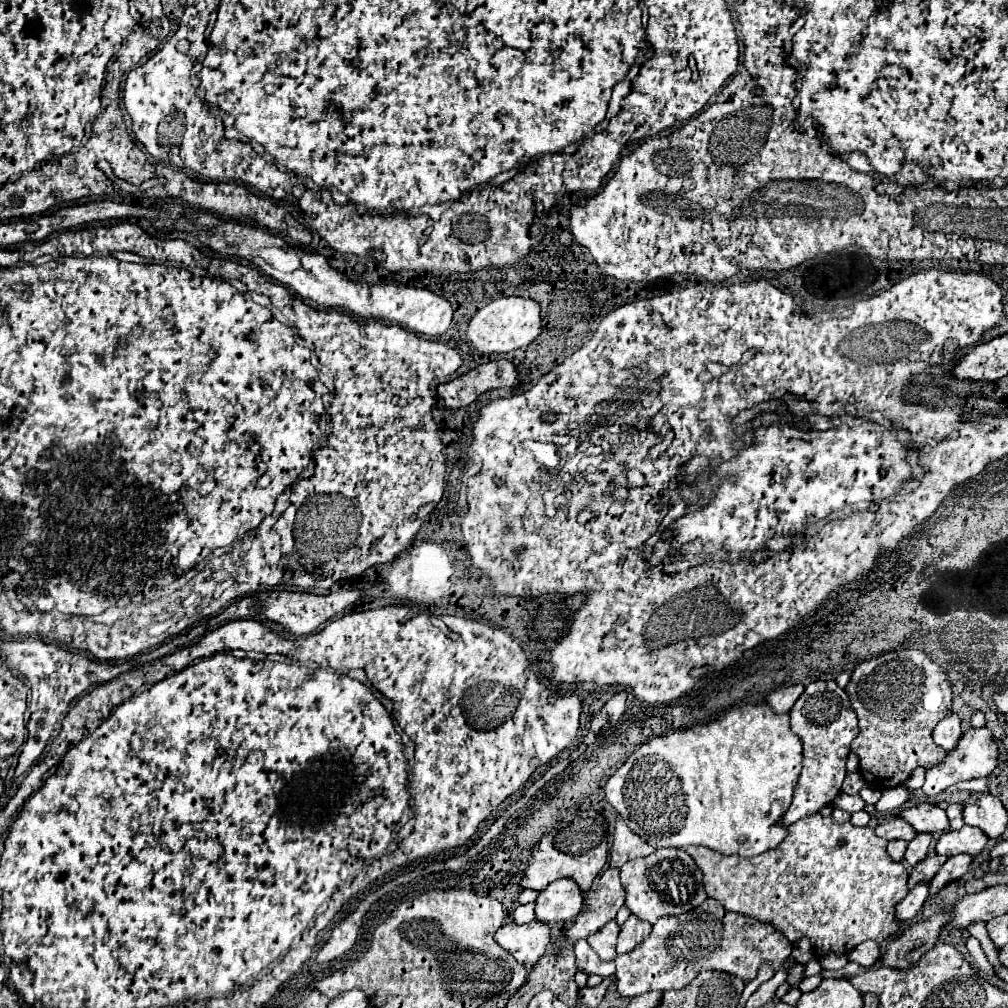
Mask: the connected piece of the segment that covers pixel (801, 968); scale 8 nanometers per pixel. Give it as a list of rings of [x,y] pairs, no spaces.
[[[793,962],[789,968],[787,968],[787,982],[791,984],[791,986],[799,986],[801,984],[801,980],[805,978],[805,964],[799,964],[799,962]]]

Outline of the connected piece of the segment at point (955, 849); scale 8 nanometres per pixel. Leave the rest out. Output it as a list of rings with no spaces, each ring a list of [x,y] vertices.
[[[963,826],[961,830],[951,830],[947,834],[941,834],[935,850],[941,856],[955,856],[961,852],[967,852],[971,856],[979,856],[987,842],[989,842],[989,838],[979,828]]]

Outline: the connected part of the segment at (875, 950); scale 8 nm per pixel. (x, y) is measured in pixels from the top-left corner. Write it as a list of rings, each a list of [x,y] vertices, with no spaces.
[[[863,942],[857,948],[853,948],[847,954],[847,958],[851,962],[857,962],[857,964],[869,968],[869,966],[873,966],[879,960],[879,944],[877,942]]]

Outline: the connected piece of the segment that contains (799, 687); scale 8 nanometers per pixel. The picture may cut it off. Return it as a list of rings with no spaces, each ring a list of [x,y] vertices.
[[[795,684],[795,686],[789,686],[789,688],[779,688],[775,692],[771,692],[767,696],[767,704],[775,710],[775,712],[789,712],[791,706],[797,702],[797,698],[801,696],[803,692],[803,684]]]

